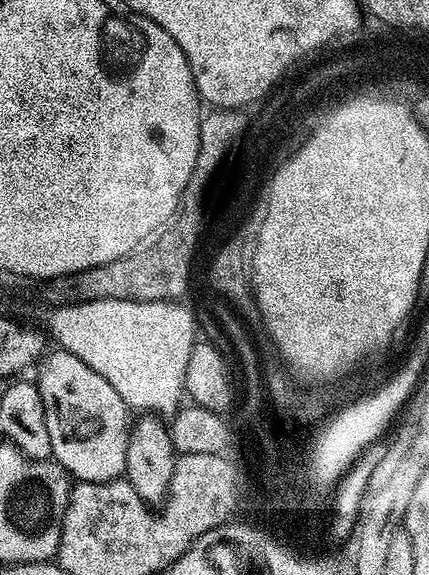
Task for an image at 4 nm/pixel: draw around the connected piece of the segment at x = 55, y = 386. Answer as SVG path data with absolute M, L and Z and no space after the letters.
M63 350L55 351L47 353L46 359L39 365L40 377L35 377L34 380L46 414L46 428L50 433L52 447L51 459L62 465L69 477L86 484L105 484L107 480L121 479L125 475L126 446L130 431L128 405L124 403L118 390L114 390L114 386L110 386L110 382L106 382L106 378L102 378L98 370L90 370L90 366L82 362L82 358Z

